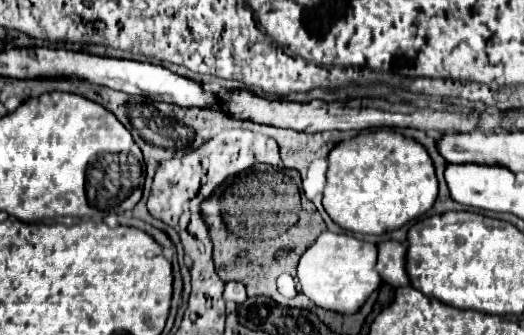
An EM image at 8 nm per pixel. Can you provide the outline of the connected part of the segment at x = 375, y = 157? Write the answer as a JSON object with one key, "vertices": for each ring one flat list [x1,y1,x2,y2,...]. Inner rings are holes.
{"vertices":[[366,130,348,142,340,142,328,154,328,174,324,190,324,210,328,216,344,230,358,234,384,234,402,228,406,222,426,214,438,196,438,180,434,174,434,164,426,148,392,130]]}

